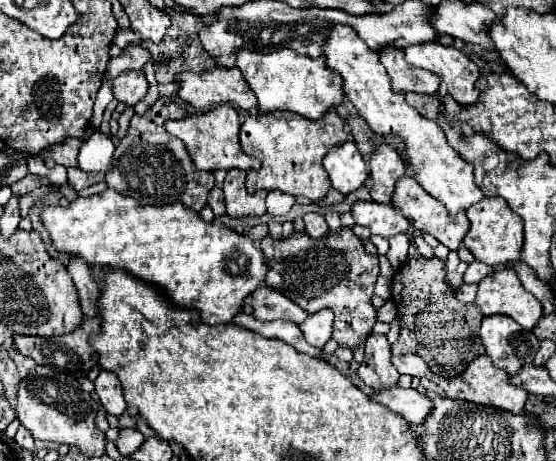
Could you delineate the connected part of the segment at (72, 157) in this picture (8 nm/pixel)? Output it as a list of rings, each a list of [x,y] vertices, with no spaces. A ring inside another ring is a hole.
[[[88,128],[88,132],[82,136],[82,138],[72,138],[68,136],[68,140],[64,140],[62,144],[52,144],[48,148],[44,148],[38,156],[42,160],[48,160],[52,158],[56,164],[62,164],[62,166],[76,166],[76,156],[78,156],[78,150],[80,146],[94,134],[92,128]]]

